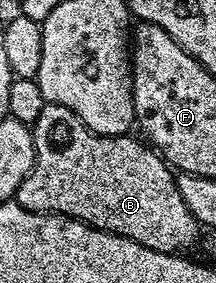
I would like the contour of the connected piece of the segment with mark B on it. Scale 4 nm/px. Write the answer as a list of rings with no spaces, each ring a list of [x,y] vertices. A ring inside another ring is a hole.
[[[47,102],[44,112],[36,116],[32,133],[34,167],[16,195],[18,205],[25,210],[64,214],[165,254],[181,255],[197,240],[200,223],[180,196],[175,171],[145,141],[97,134],[55,102]]]

